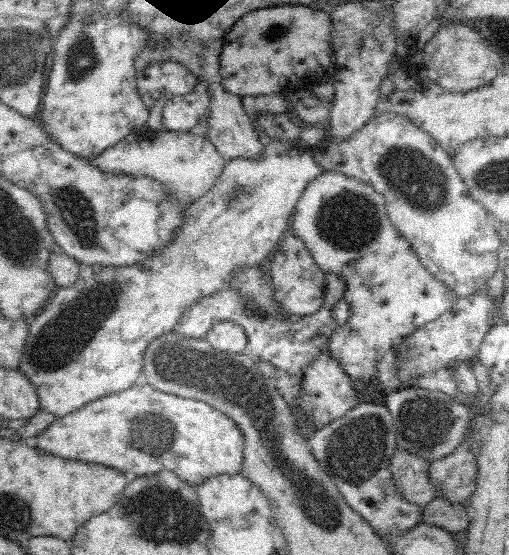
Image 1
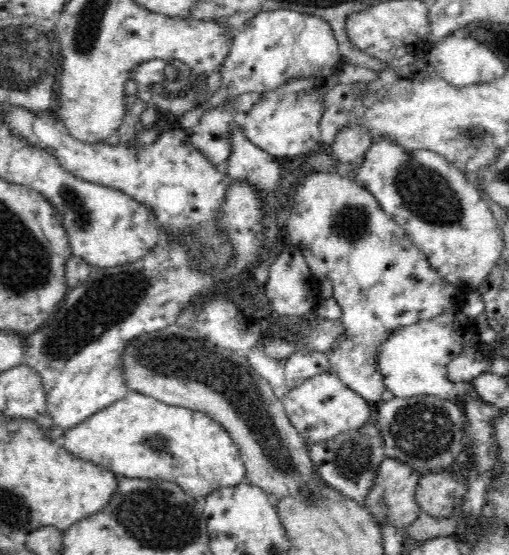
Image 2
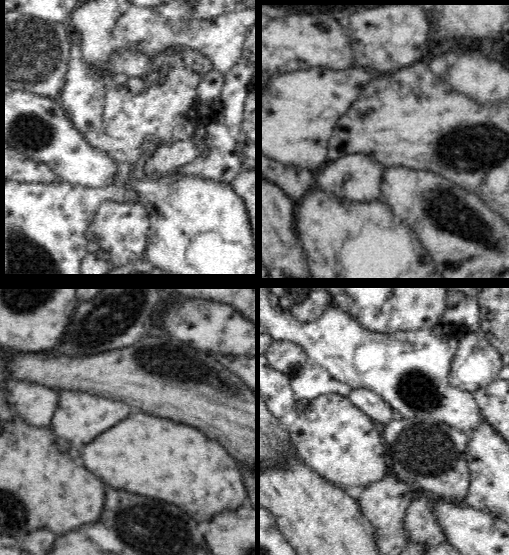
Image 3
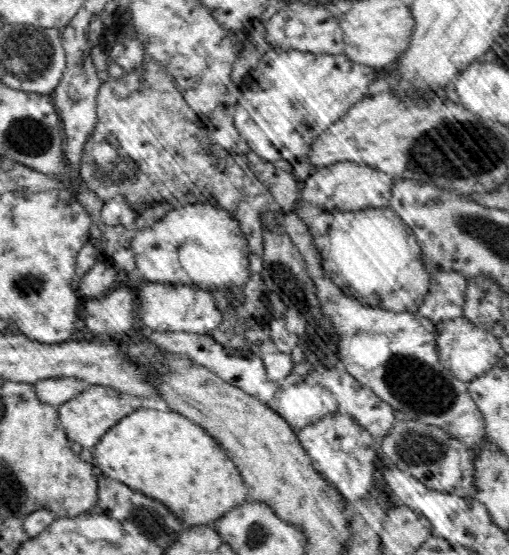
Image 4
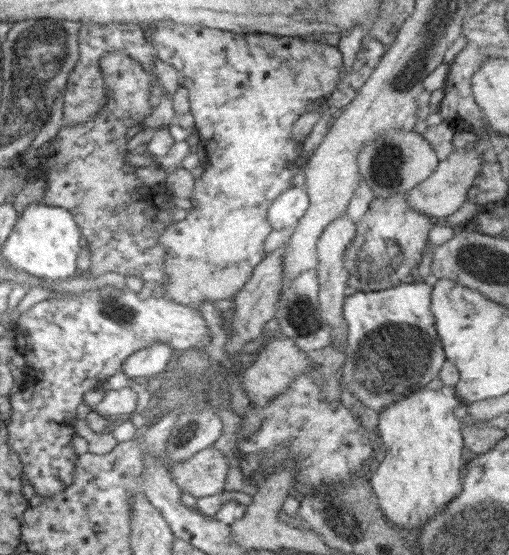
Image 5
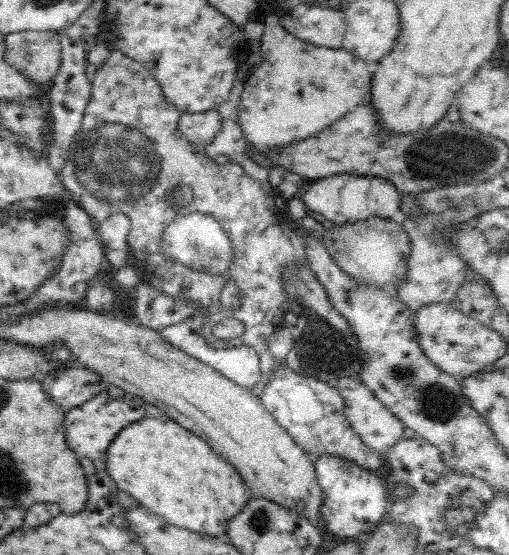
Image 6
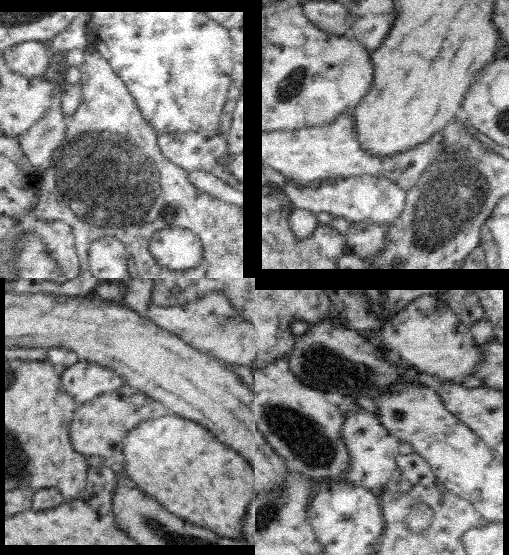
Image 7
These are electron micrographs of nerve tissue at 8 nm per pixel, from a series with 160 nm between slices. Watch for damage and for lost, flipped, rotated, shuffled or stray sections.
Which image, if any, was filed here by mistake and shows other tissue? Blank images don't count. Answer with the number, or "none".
5

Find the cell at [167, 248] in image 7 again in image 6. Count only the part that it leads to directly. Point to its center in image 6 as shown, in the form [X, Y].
[188, 241]

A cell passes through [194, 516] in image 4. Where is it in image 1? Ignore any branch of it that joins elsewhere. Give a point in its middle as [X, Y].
[142, 431]

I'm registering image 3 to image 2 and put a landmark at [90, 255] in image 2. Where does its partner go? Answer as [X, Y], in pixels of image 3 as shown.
[95, 251]

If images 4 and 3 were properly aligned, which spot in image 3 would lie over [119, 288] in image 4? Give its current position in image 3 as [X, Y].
[119, 299]

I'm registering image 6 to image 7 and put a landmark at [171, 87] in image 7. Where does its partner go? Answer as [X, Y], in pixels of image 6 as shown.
[183, 75]

